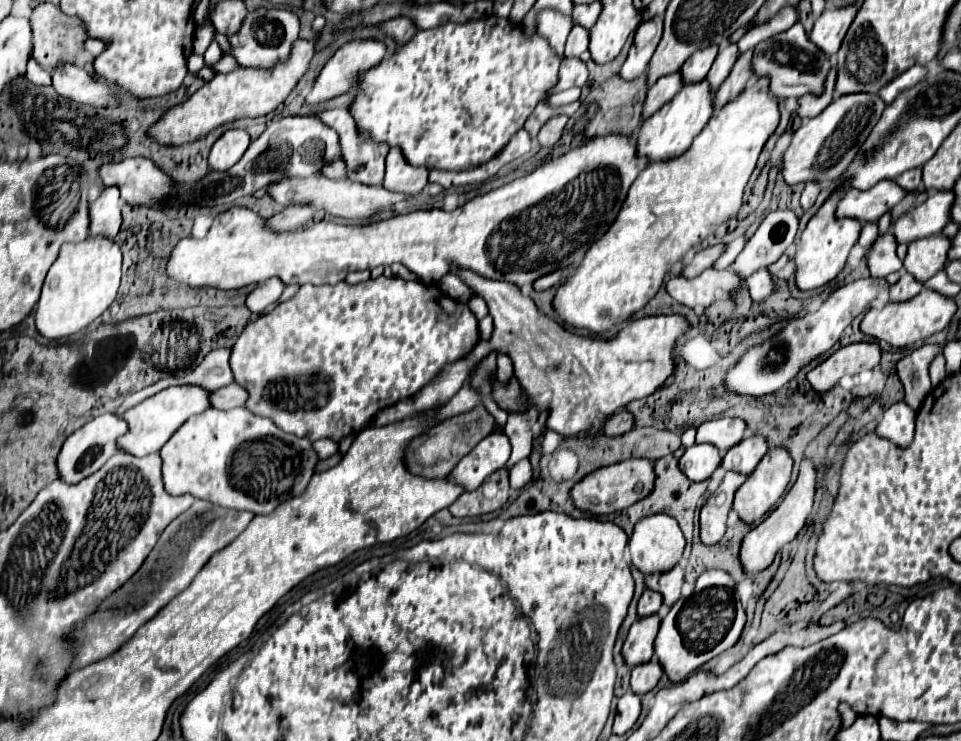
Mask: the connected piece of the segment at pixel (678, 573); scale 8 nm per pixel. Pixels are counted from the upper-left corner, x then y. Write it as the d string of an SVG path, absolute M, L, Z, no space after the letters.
M678 564L670 570L666 570L666 574L648 574L644 578L644 584L646 584L646 588L660 592L664 598L664 606L670 608L680 598L682 580L684 580L684 570Z

